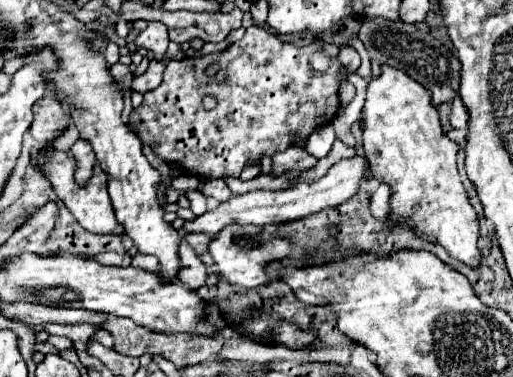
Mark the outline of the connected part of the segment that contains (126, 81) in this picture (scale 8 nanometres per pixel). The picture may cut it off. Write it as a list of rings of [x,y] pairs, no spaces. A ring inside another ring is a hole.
[[[115,63],[115,65],[111,67],[111,75],[115,77],[115,81],[117,81],[121,87],[129,87],[129,85],[131,85],[133,75],[131,75],[131,71],[129,71],[129,67],[127,67],[127,65]]]

